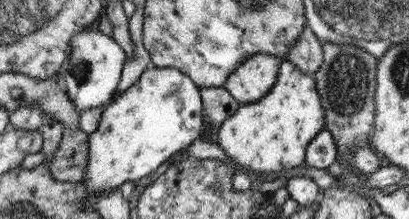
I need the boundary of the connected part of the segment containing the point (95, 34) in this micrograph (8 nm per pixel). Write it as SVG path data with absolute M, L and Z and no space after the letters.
M88 24L80 32L74 32L74 36L70 38L70 50L72 56L62 77L62 83L76 110L81 113L111 103L118 90L122 68L127 62L122 46L111 36Z

